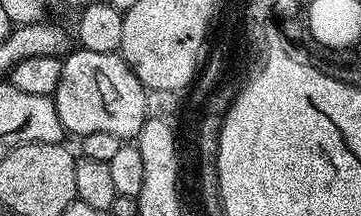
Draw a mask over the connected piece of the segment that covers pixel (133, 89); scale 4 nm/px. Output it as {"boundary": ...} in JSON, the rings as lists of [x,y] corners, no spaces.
{"boundary":[[[70,50],[61,64],[57,91],[51,96],[59,121],[70,136],[91,133],[115,133],[122,141],[136,140],[149,111],[147,88],[117,53],[91,53]]]}

